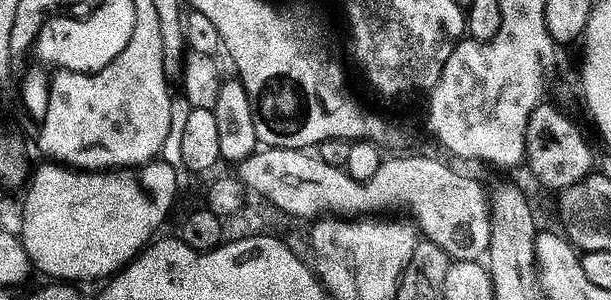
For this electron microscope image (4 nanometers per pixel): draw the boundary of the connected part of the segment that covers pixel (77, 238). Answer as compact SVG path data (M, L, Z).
M57 162L42 163L46 164L33 169L28 184L30 193L26 196L26 209L22 212L20 239L33 267L54 280L94 280L98 276L98 264L135 259L155 239L154 231L171 219L174 199L180 196L176 170L163 162L144 164L137 170L109 172L79 172Z

